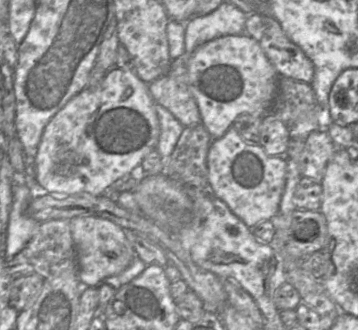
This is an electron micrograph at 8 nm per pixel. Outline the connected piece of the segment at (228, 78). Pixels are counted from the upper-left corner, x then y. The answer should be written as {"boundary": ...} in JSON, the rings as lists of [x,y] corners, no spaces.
{"boundary":[[[245,32],[224,35],[199,46],[187,57],[188,86],[212,139],[221,138],[241,114],[264,116],[278,93],[279,74],[256,39]]]}

